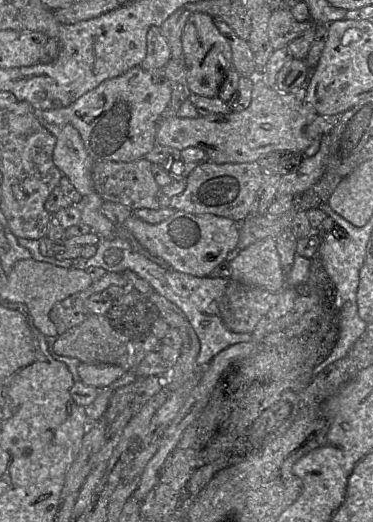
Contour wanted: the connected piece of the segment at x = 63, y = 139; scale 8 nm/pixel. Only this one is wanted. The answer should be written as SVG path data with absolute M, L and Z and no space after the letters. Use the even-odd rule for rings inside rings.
M34 109L34 114L38 122L57 139L53 150L55 166L83 197L93 193L92 167L95 161L85 149L79 132L71 125L47 123L40 109Z

